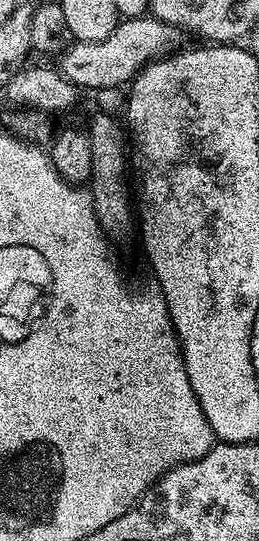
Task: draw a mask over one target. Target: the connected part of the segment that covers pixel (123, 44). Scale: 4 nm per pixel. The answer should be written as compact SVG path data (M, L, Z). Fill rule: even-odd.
M128 18L119 21L118 27L108 32L104 40L71 44L60 55L60 69L64 77L83 91L114 90L117 86L125 87L147 62L171 53L179 45L177 42L181 38L184 38L183 31L159 18Z

